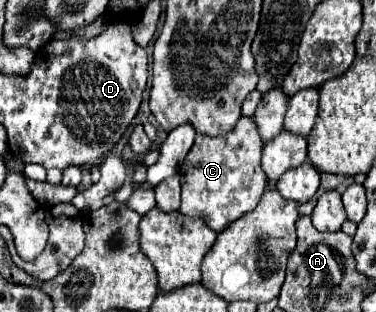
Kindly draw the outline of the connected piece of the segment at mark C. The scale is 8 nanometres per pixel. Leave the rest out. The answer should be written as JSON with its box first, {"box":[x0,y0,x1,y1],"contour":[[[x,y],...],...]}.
{"box":[179,118,267,232],"contour":[[[241,118],[237,128],[225,136],[195,136],[195,144],[179,168],[181,176],[181,208],[191,218],[201,218],[211,230],[221,232],[237,218],[251,212],[267,188],[261,170],[263,142],[253,118]]]}

